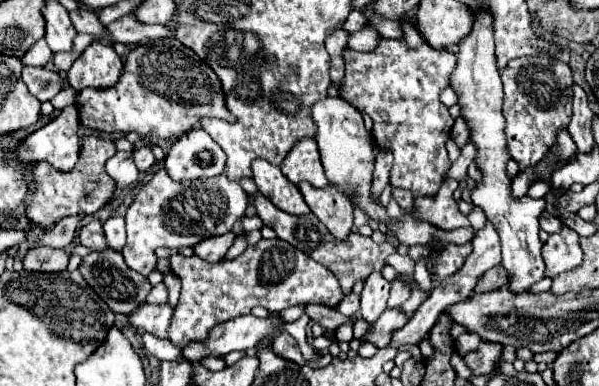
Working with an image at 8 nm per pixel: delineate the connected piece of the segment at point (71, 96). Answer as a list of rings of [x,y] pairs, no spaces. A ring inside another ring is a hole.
[[[65,86],[57,96],[53,96],[51,104],[53,104],[55,110],[63,110],[69,104],[75,104],[75,98],[77,98],[77,90],[73,90],[71,86]]]

